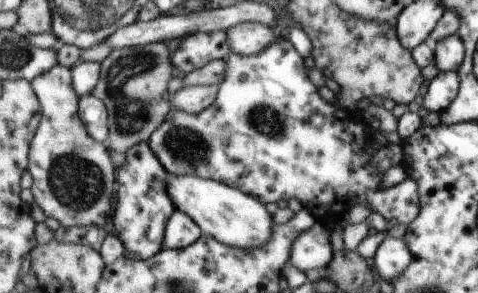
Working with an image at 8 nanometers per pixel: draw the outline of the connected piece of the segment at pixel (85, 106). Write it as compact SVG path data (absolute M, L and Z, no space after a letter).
M88 94L79 101L79 115L89 130L90 136L101 143L109 140L109 110L107 104L97 96Z

